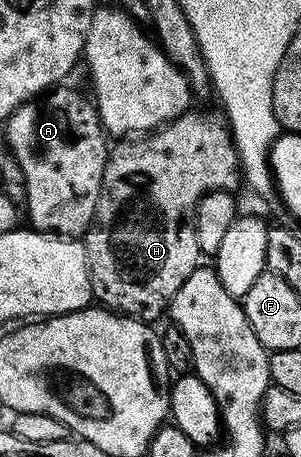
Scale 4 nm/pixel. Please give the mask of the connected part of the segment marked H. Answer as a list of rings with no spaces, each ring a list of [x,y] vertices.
[[[191,111],[180,115],[174,121],[169,121],[162,128],[153,130],[138,141],[135,145],[126,145],[130,143],[118,143],[118,145],[109,150],[106,158],[106,166],[104,167],[104,179],[100,187],[100,199],[96,203],[96,211],[89,229],[84,234],[84,244],[86,247],[86,258],[88,259],[88,271],[90,272],[90,292],[93,300],[99,306],[114,310],[124,317],[134,317],[137,321],[145,321],[147,323],[157,322],[157,317],[167,312],[172,303],[172,299],[176,295],[176,291],[180,291],[180,287],[184,287],[184,279],[188,279],[188,275],[192,275],[192,271],[196,271],[200,267],[200,258],[203,256],[200,247],[196,243],[196,210],[200,199],[209,193],[215,193],[218,189],[227,191],[237,190],[240,185],[240,166],[238,164],[238,149],[234,146],[234,142],[230,136],[230,130],[227,122],[221,116],[213,117],[210,113],[197,113]]]

